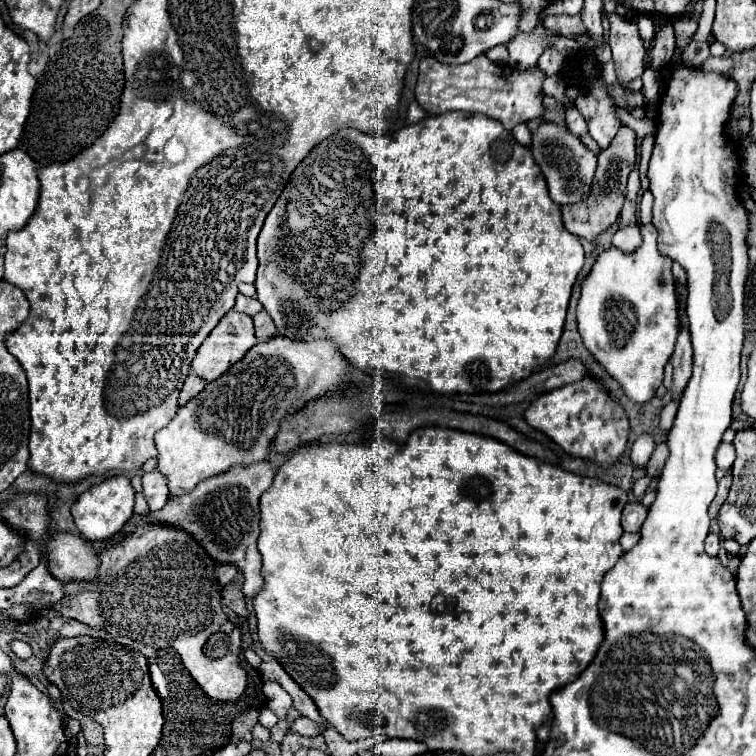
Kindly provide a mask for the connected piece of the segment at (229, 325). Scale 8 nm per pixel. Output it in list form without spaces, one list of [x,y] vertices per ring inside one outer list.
[[[229,310],[221,318],[219,326],[215,326],[215,330],[211,332],[211,338],[207,338],[207,342],[203,342],[203,346],[197,350],[197,356],[193,358],[193,364],[191,364],[191,372],[211,382],[219,378],[223,372],[227,372],[235,362],[239,362],[255,342],[257,340],[253,334],[253,318],[237,310]]]

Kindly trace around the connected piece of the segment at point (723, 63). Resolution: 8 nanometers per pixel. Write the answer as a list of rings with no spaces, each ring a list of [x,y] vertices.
[[[710,56],[702,66],[705,72],[721,72],[723,75],[730,74],[733,69],[733,60],[731,57]]]

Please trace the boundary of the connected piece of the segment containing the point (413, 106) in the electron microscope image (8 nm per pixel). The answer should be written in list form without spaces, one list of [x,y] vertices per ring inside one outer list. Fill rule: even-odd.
[[[411,102],[409,108],[407,108],[407,122],[409,124],[417,124],[423,116],[427,116],[427,112],[417,102]]]

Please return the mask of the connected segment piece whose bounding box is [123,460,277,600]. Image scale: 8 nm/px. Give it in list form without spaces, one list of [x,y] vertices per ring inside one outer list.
[[[263,460],[251,466],[233,466],[227,474],[199,482],[191,494],[169,496],[167,504],[157,512],[147,512],[133,516],[123,530],[135,530],[135,526],[147,526],[147,522],[159,522],[161,526],[179,526],[187,530],[199,546],[215,558],[219,564],[235,564],[243,572],[243,596],[251,600],[257,590],[263,588],[261,576],[261,554],[257,550],[259,538],[259,498],[271,486],[275,478],[275,468]]]

